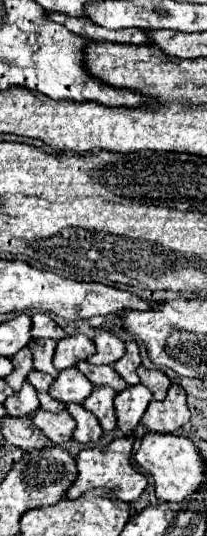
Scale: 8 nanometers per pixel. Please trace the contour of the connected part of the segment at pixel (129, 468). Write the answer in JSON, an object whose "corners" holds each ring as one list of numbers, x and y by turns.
{"corners":[[134,435,116,439,116,441,112,441,110,445,102,447,102,449,84,449,84,451,80,451,80,455,76,459,78,461,78,479,68,489,68,499,78,499,86,491,96,489,96,487,108,487,110,491,116,493,116,497,120,501,126,501,126,503,136,501,142,495,142,491,146,489,148,479,132,463,132,445,134,445]]}

